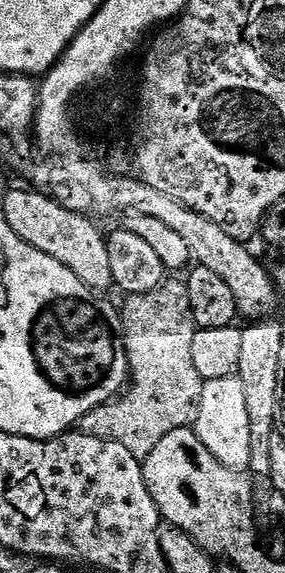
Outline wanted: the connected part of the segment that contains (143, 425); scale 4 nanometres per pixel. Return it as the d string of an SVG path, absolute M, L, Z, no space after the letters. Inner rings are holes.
M182 279L170 280L145 294L128 295L124 299L127 301L121 304L121 335L123 349L127 352L129 387L115 399L97 406L97 410L89 410L89 414L85 414L85 418L78 423L85 434L121 442L121 446L125 446L125 450L129 450L129 454L133 454L140 462L153 454L157 442L161 442L165 434L192 427L201 410L201 390L205 381L201 374L197 374L197 366L193 366L193 338L197 325L189 306L189 290Z

